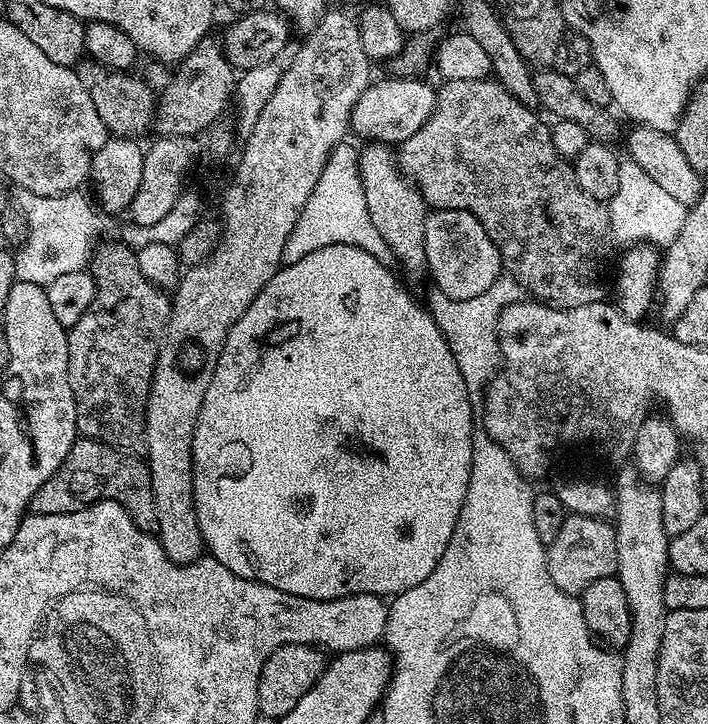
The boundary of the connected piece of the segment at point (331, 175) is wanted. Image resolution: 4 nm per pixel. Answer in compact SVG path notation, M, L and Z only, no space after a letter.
M342 142L330 154L318 182L308 199L308 206L302 210L294 230L290 230L290 238L286 238L284 247L284 264L293 264L306 254L314 254L314 250L322 250L326 246L354 246L366 250L380 264L389 266L397 263L395 254L385 239L378 234L367 214L366 197L363 193L362 178L359 176L359 158L357 149L352 149L348 142Z

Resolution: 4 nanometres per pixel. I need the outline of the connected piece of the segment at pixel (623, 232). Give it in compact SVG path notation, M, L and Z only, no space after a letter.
M631 162L621 163L618 190L608 208L608 223L613 241L622 240L630 246L634 244L667 246L674 242L674 238L678 238L678 230L682 230L687 217L686 205L666 194L642 167Z

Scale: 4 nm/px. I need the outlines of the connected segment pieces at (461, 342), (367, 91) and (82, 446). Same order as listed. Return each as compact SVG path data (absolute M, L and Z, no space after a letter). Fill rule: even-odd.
M502 274L496 279L494 286L490 286L490 290L482 290L478 298L461 300L450 298L450 294L442 294L442 290L435 286L429 289L426 310L434 318L438 330L442 330L450 346L450 354L454 354L454 362L458 362L458 374L462 374L462 382L466 382L470 402L473 406L479 405L502 364L498 322L502 310L521 299L522 289L519 279L512 274Z
M393 77L365 88L352 108L349 120L351 131L364 137L364 140L399 146L411 134L420 130L432 116L437 89L419 77Z
M87 438L77 439L62 466L58 466L58 470L54 470L54 474L46 478L42 486L38 486L38 494L34 494L30 508L38 516L62 514L76 512L82 507L82 501L98 500L113 500L124 507L126 514L130 514L132 521L144 532L158 533L152 475L147 463L141 457L139 460L131 451L112 448L109 444ZM80 496L84 500L80 500Z

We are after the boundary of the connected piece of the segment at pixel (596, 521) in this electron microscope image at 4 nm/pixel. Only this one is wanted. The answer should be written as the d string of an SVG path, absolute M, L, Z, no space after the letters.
M570 514L558 529L554 542L547 544L546 551L550 582L554 582L554 586L558 586L558 590L562 590L567 596L579 597L580 593L586 590L586 586L590 586L590 582L616 575L616 530L607 519L599 516Z

